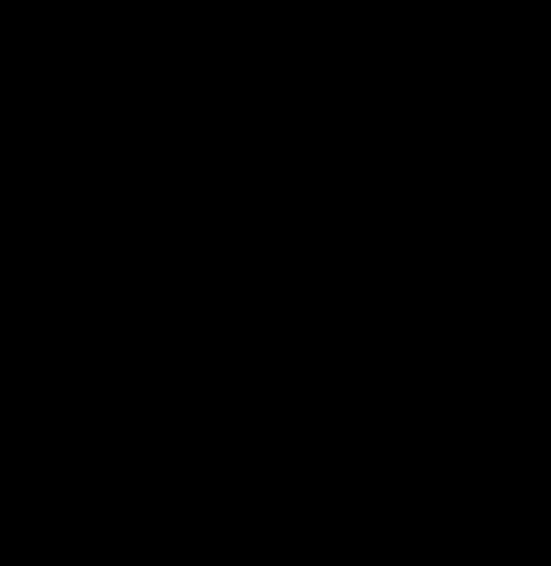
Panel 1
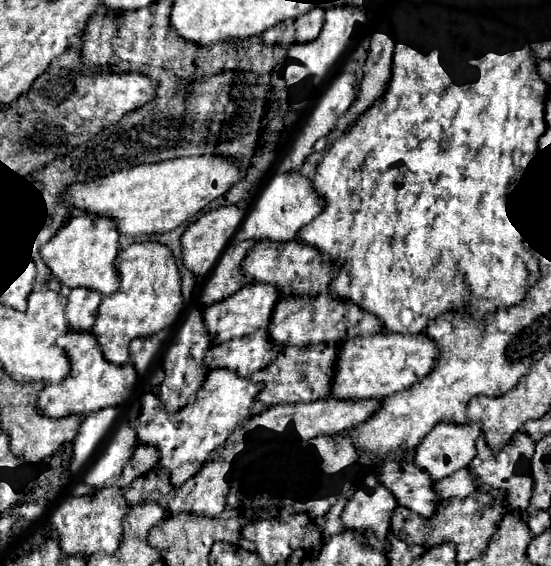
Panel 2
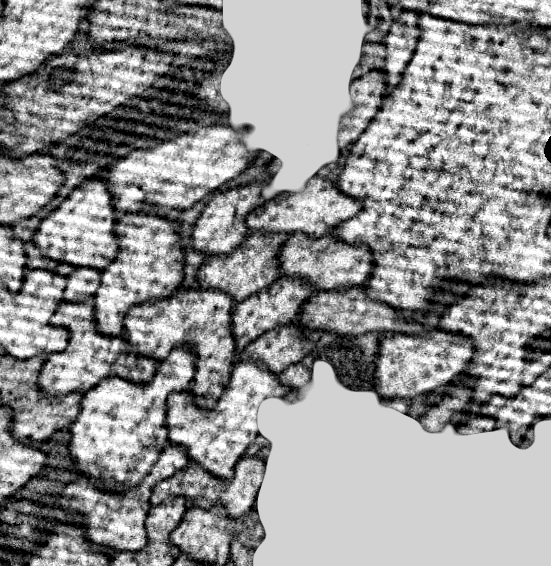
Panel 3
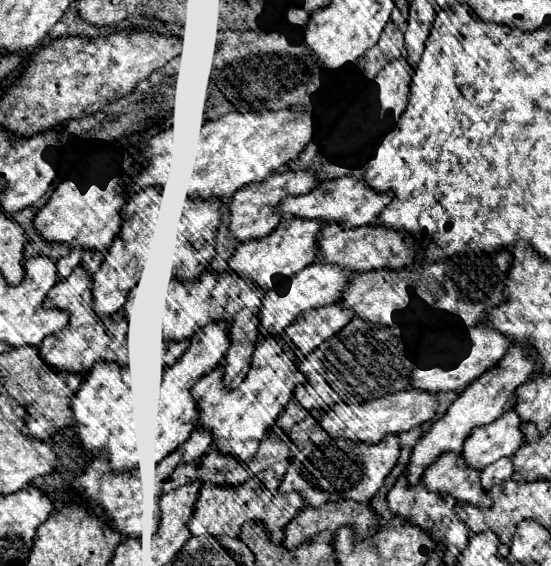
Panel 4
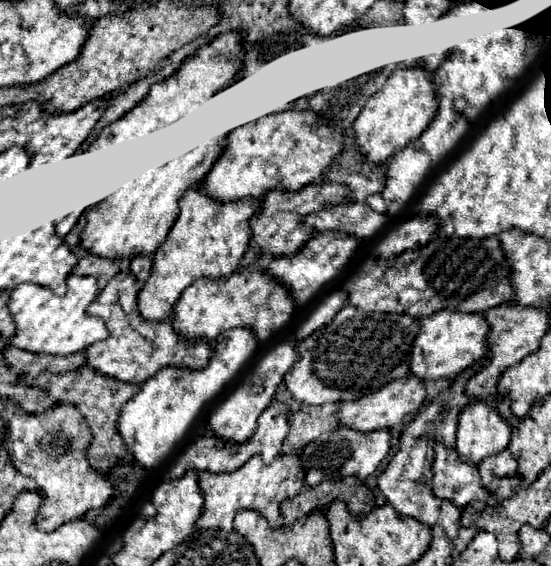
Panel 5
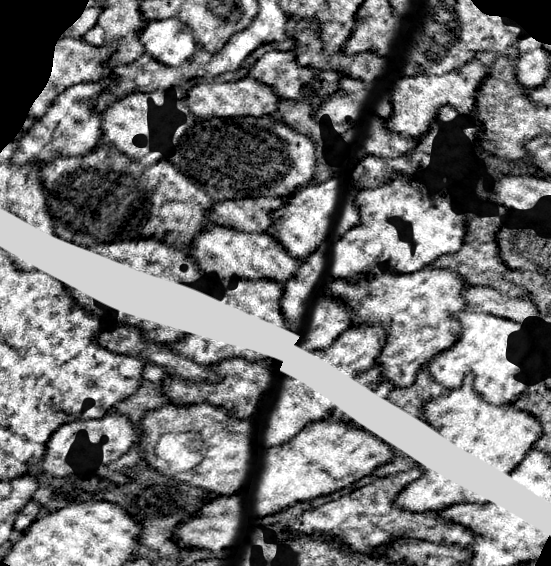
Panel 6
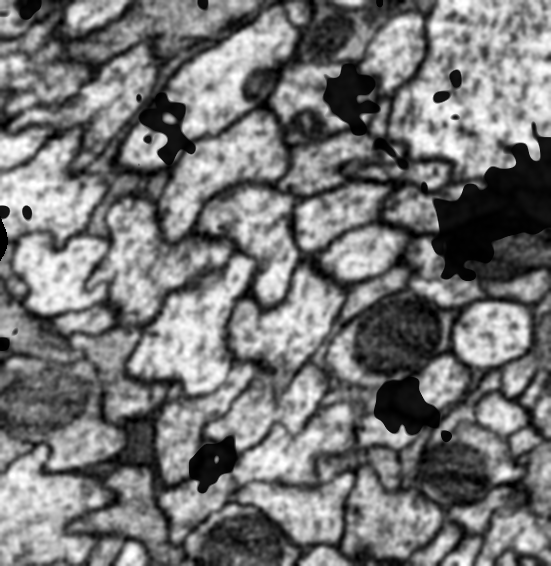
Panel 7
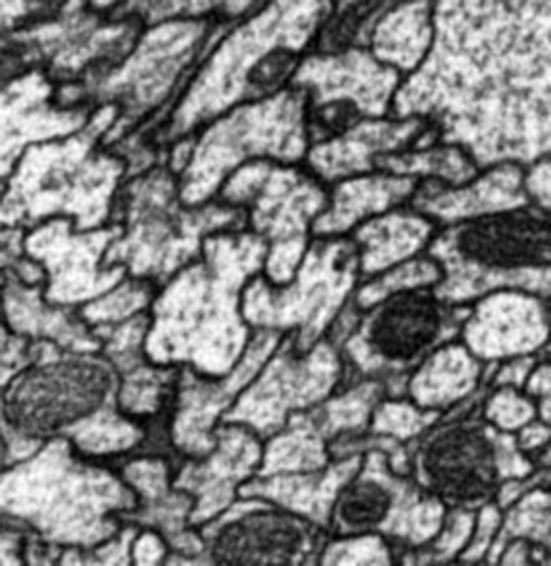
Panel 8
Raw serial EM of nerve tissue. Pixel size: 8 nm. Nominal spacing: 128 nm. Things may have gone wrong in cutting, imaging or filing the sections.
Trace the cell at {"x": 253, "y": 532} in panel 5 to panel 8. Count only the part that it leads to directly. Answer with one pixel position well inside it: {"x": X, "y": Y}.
{"x": 312, "y": 497}

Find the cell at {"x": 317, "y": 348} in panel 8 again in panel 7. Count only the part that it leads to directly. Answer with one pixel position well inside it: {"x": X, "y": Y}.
{"x": 253, "y": 415}

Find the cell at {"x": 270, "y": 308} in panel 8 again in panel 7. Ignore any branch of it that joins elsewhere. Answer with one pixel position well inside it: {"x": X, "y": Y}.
{"x": 281, "y": 341}

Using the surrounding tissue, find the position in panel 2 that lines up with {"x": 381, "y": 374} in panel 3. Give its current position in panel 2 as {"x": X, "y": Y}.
{"x": 371, "y": 366}

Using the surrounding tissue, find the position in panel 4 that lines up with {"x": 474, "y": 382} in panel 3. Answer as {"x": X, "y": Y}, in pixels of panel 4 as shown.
{"x": 495, "y": 384}

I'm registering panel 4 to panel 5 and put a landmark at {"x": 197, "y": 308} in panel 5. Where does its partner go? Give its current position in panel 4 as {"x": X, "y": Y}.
{"x": 188, "y": 282}

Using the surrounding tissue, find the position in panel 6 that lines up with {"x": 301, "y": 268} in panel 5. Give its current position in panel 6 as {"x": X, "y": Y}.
{"x": 284, "y": 314}

